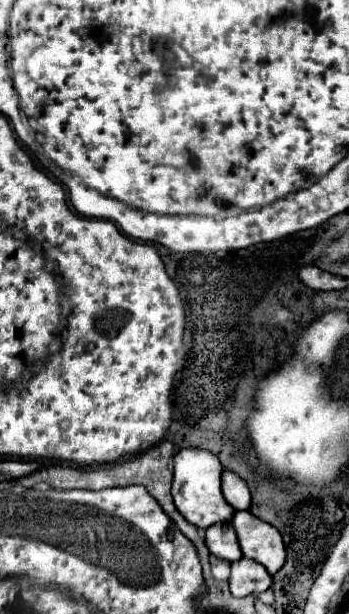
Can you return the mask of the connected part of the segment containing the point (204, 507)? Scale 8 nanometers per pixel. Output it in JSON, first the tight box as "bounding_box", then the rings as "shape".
{"bounding_box":[173,449,235,529],"shape":[[[181,449],[175,455],[175,477],[173,477],[173,499],[179,513],[199,529],[207,529],[215,523],[229,523],[235,515],[235,509],[227,505],[221,493],[221,473],[223,467],[211,451],[203,449]]]}

